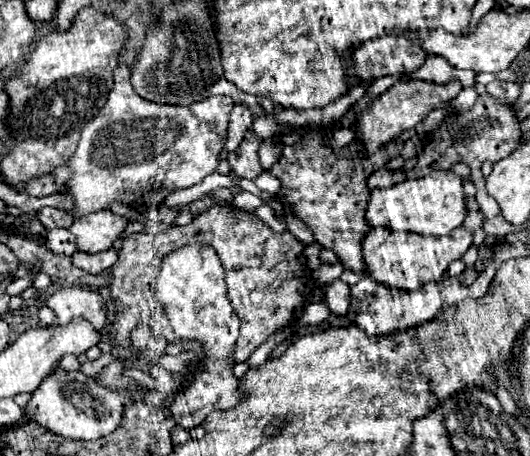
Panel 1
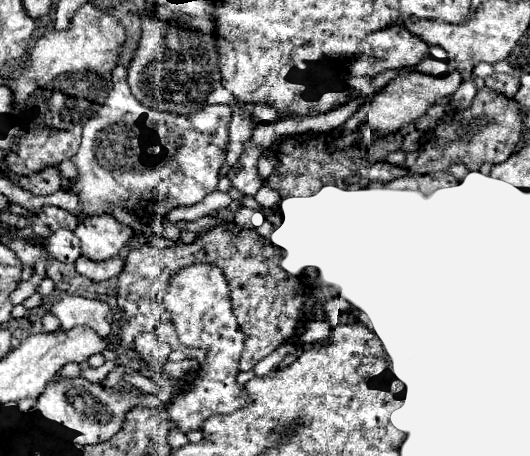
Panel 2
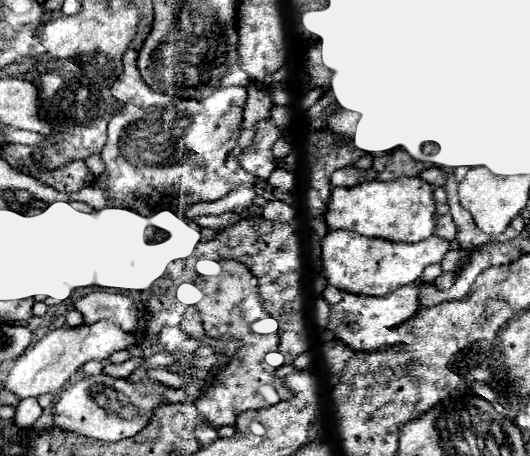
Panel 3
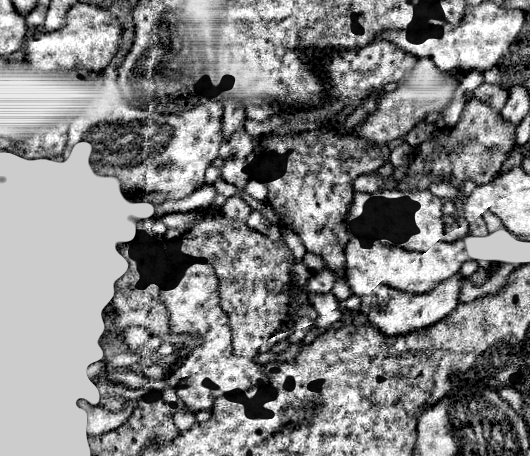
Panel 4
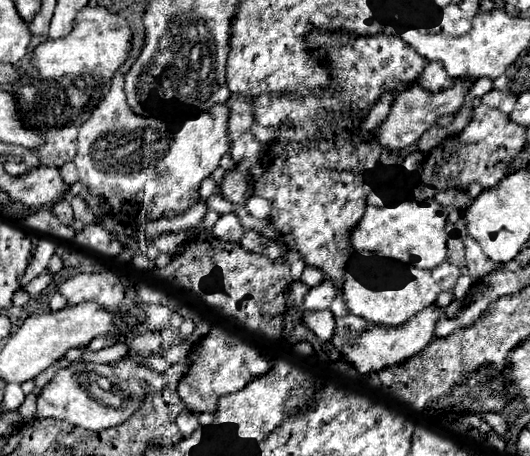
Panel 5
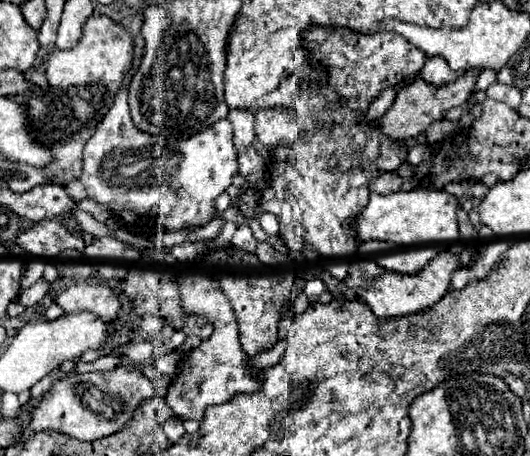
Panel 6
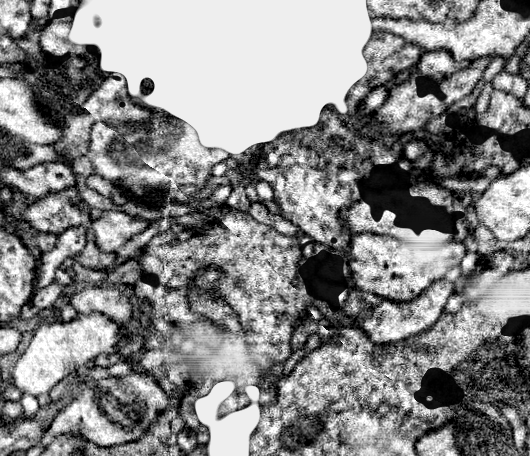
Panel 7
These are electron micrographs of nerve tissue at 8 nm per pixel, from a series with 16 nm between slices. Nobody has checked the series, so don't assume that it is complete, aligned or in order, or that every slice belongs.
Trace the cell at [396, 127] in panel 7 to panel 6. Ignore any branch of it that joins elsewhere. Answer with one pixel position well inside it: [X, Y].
[417, 106]

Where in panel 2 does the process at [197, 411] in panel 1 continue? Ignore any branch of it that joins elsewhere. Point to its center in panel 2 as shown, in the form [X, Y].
[198, 298]

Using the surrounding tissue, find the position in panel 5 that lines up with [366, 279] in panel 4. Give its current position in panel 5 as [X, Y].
[365, 295]

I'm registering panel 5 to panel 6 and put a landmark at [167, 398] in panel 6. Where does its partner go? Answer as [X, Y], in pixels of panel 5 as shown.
[179, 391]

